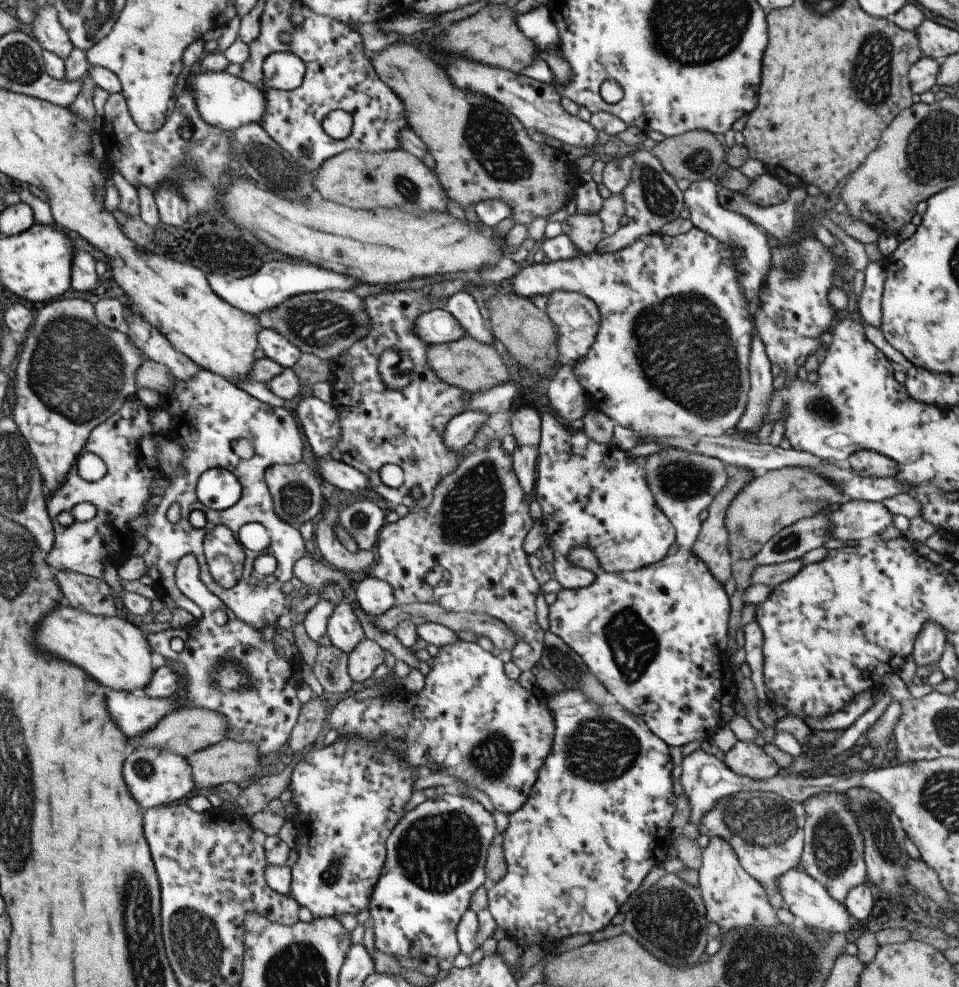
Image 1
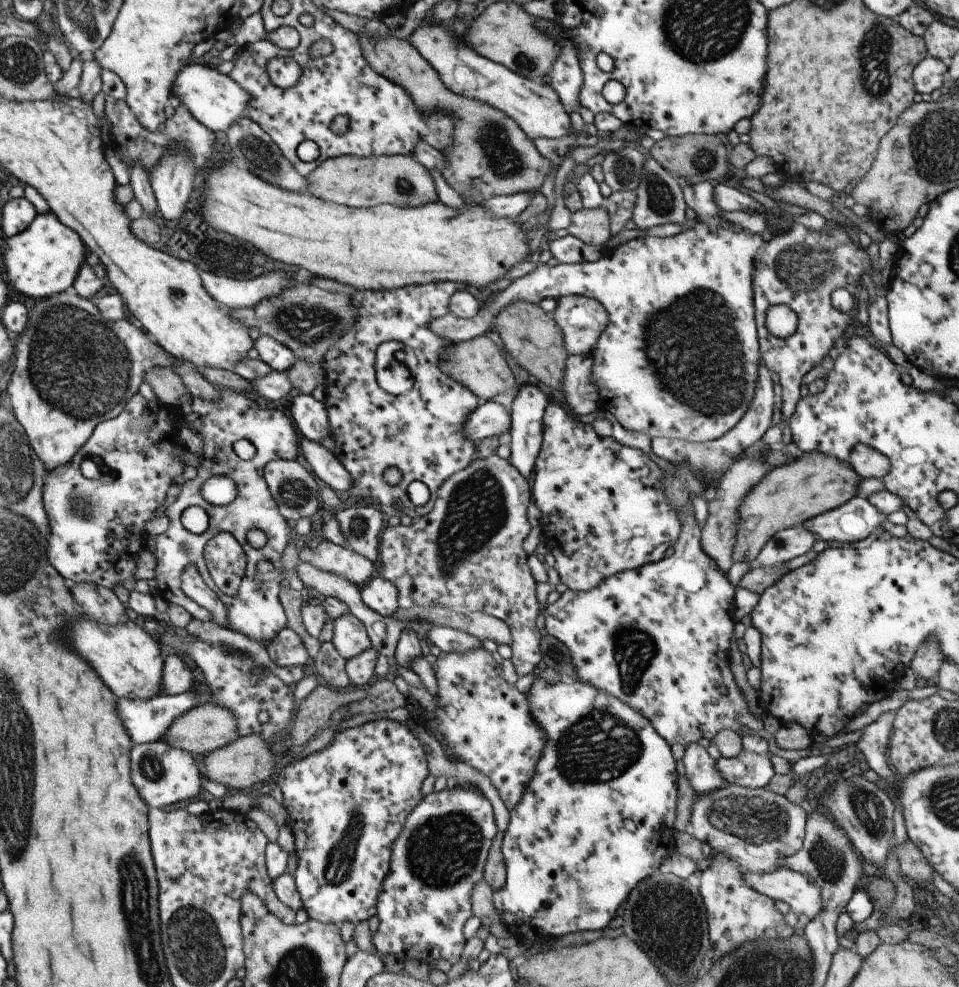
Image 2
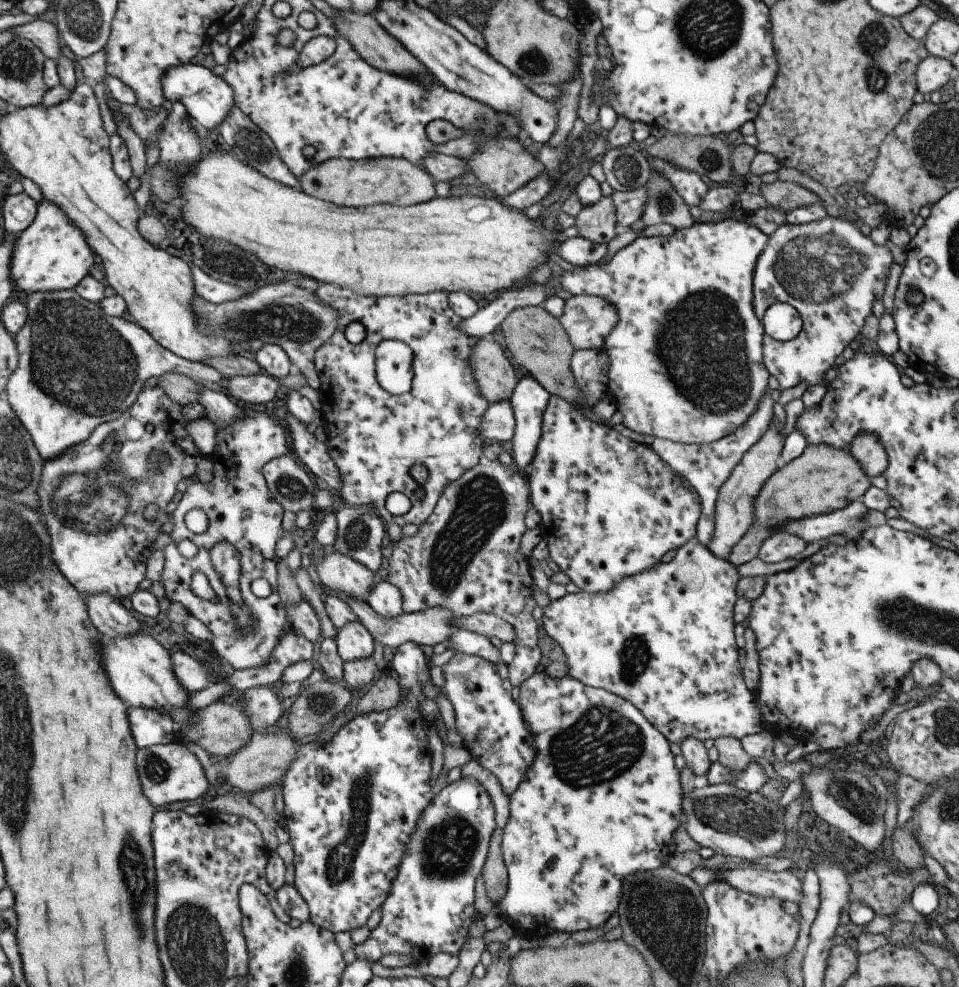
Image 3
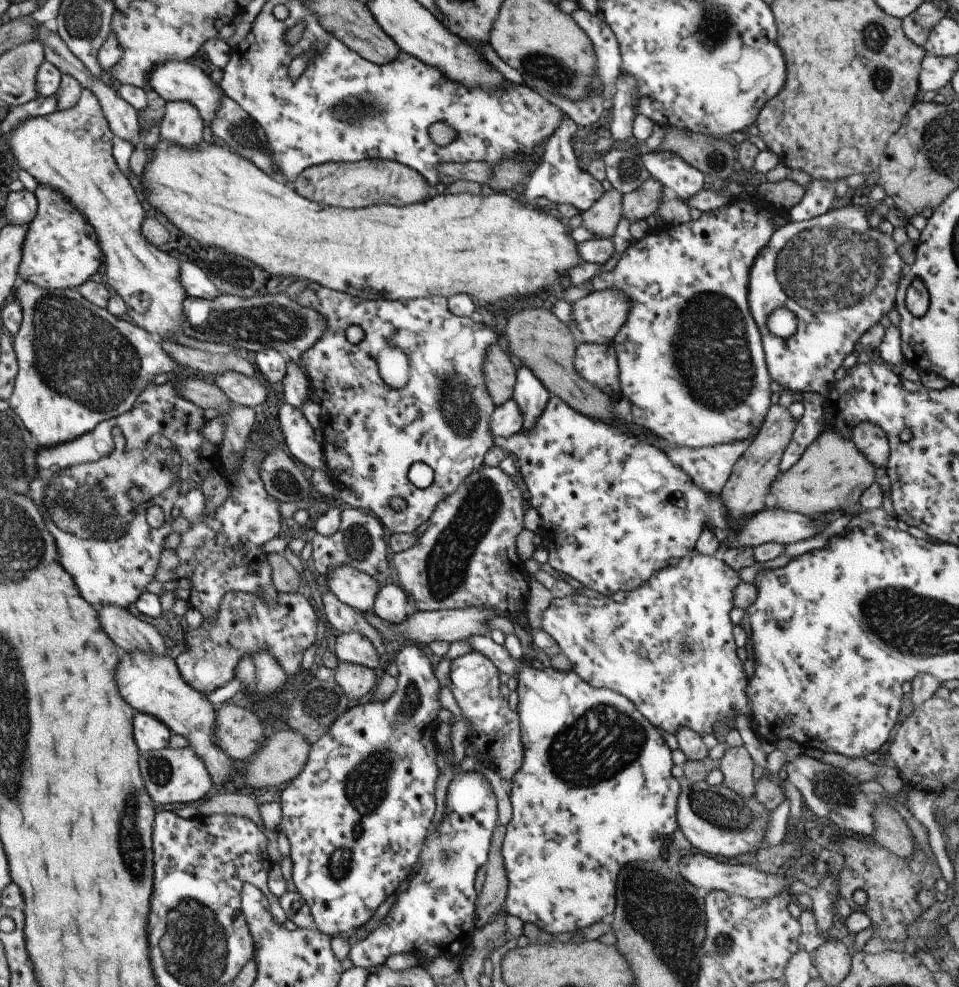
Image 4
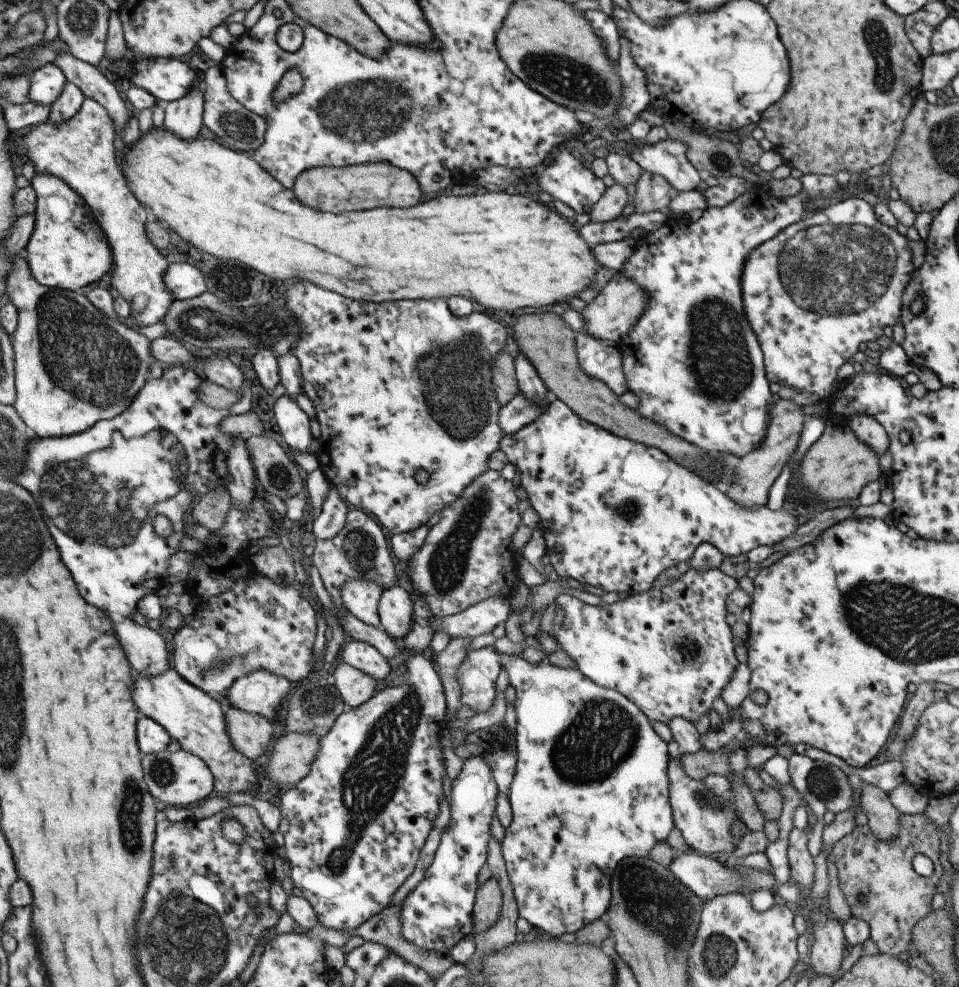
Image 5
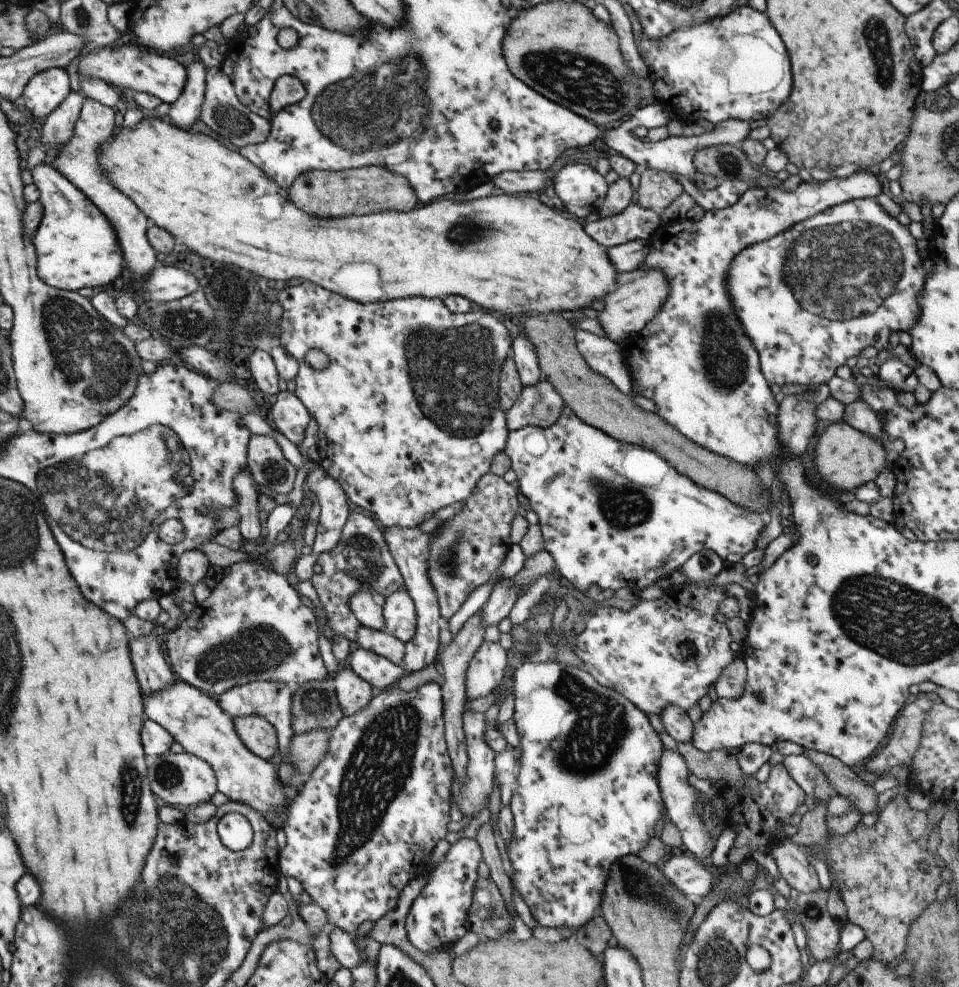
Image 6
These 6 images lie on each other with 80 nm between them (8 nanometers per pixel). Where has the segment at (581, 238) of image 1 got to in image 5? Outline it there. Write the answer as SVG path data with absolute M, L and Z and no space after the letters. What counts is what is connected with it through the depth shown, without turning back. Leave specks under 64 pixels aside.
M614 183L607 187L596 203L592 205L589 212L590 222L604 223L621 215L623 206L627 203L629 197L625 193L625 187L619 183Z

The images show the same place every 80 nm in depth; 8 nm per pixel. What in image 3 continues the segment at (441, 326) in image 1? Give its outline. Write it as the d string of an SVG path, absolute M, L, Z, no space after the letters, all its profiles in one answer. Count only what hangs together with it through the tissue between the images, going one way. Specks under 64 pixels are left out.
M724 218L717 221L696 222L687 228L675 229L671 235L656 236L656 237L636 237L631 243L620 248L614 256L601 266L596 264L580 267L574 272L563 271L563 275L558 280L548 279L545 285L537 283L529 283L527 286L513 286L495 299L489 301L485 306L479 307L478 311L471 315L468 319L460 324L458 329L461 329L466 337L489 337L496 326L499 326L503 319L509 314L509 311L517 307L525 307L526 305L541 304L544 295L547 295L547 288L562 288L571 290L575 295L595 295L607 299L615 306L618 321L602 342L601 350L607 353L608 356L608 390L607 396L613 401L616 410L619 410L623 415L622 424L641 434L649 434L660 439L667 439L678 443L688 445L702 445L703 443L712 443L718 441L724 436L734 433L739 427L743 426L744 422L757 411L760 400L764 397L767 388L767 377L770 375L763 364L761 339L764 336L760 320L755 316L752 307L752 272L755 261L759 253L766 245L768 236L761 232L757 227L748 224L743 220L733 218Z

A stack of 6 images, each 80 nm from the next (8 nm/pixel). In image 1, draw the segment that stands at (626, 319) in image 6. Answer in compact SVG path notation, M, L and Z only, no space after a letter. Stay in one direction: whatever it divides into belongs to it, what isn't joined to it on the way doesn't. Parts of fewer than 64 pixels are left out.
M573 290L553 291L547 295L546 315L556 326L556 347L561 361L580 359L587 354L596 338L600 323L600 312L596 304L586 296Z

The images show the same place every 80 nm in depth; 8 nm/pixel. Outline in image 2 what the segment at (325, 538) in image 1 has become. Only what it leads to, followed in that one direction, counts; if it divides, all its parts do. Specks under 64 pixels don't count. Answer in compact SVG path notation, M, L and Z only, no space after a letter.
M320 540L313 550L297 551L299 560L309 562L317 570L339 575L352 585L363 585L371 578L371 561L353 552L351 549Z

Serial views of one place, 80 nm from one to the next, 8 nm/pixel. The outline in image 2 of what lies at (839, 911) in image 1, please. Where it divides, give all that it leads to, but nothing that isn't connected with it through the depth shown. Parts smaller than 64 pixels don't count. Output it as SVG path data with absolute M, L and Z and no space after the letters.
M783 867L766 873L742 871L742 879L759 894L788 904L795 915L805 914L812 919L821 910L818 888L798 872Z

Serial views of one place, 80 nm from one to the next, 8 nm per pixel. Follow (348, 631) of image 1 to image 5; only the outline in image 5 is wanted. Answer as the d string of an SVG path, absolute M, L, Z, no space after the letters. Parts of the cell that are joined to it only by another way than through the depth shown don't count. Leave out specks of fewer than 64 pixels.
M347 638L338 654L339 661L360 670L380 685L392 678L387 659L367 643Z

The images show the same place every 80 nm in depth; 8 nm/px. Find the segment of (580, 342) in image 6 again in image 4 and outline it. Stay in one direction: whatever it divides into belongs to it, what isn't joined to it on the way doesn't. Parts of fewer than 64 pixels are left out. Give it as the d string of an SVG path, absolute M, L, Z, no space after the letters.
M576 342L573 364L579 376L599 387L604 393L617 396L620 390L618 366L610 343Z

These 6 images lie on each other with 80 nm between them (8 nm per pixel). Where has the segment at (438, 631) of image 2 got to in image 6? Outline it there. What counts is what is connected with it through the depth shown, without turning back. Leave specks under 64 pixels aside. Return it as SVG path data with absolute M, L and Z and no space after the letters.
M548 661L542 663L521 662L514 670L510 692L514 696L512 718L518 732L519 746L517 750L520 752L520 758L517 760L516 784L508 804L513 819L512 839L505 845L509 862L515 870L513 884L528 906L533 920L535 919L539 926L547 928L565 926L577 930L597 912L610 864L620 856L629 853L638 854L653 835L657 838L659 836L662 828L661 810L664 809L664 805L656 784L656 770L663 746L659 738L656 738L655 731L647 721L647 717L636 706L633 706L623 695L613 689L599 684L583 668Z

